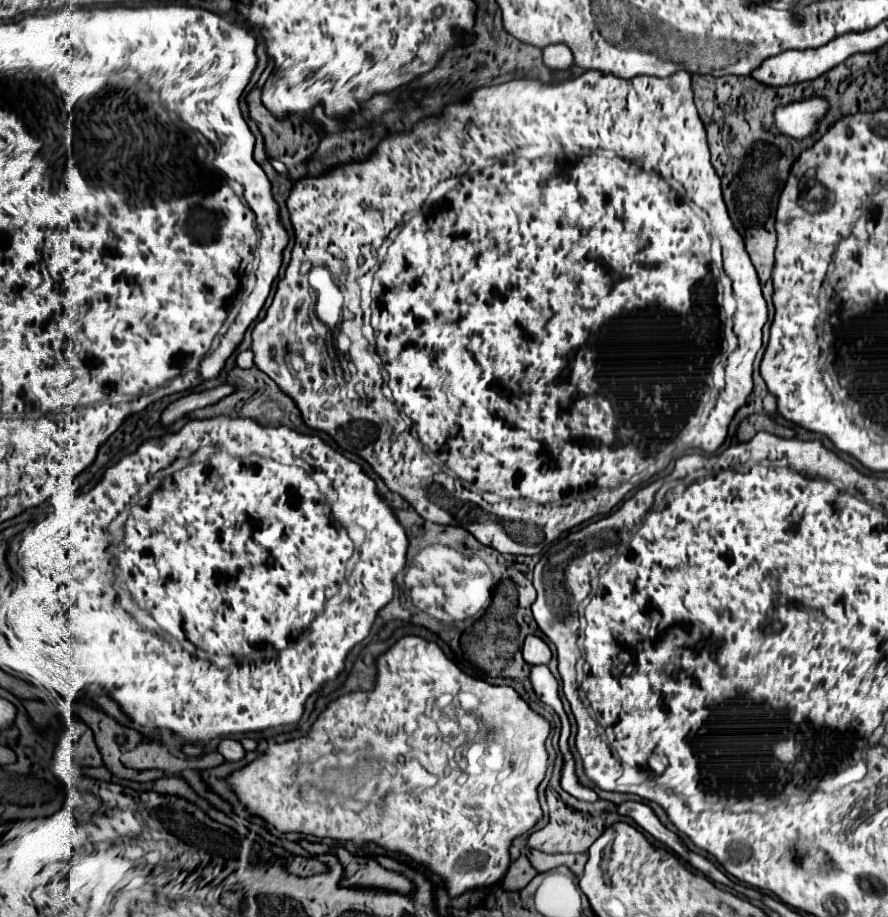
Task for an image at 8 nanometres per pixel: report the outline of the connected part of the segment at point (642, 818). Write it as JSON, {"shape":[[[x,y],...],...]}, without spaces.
{"shape":[[[629,800],[629,802],[619,804],[617,812],[619,812],[621,816],[629,816],[629,818],[633,818],[643,830],[647,830],[653,838],[657,838],[657,822],[659,822],[659,818],[655,816],[655,812],[653,812],[647,804]]]}

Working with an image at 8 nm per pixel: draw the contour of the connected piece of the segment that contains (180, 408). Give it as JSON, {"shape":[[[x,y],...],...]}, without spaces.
{"shape":[[[222,384],[216,388],[205,390],[205,392],[199,392],[199,394],[187,394],[183,398],[179,398],[177,402],[173,402],[171,406],[167,406],[167,410],[163,412],[163,422],[161,424],[171,424],[175,422],[177,418],[197,410],[197,408],[203,408],[207,404],[213,404],[217,400],[221,400],[225,396],[232,394],[235,388],[229,384]]]}

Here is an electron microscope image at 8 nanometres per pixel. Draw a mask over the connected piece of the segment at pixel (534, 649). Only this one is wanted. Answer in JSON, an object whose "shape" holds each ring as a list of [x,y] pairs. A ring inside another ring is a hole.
{"shape":[[[529,634],[525,638],[525,644],[523,644],[523,658],[531,666],[535,666],[535,664],[549,664],[551,650],[549,650],[549,646],[541,638]]]}

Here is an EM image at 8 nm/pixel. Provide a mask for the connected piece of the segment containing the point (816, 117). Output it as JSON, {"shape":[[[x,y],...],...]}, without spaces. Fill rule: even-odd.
{"shape":[[[809,98],[801,102],[789,102],[787,106],[777,106],[773,116],[779,134],[793,140],[805,140],[819,130],[819,124],[827,112],[829,102],[825,98]]]}

